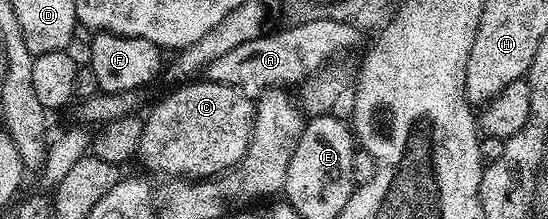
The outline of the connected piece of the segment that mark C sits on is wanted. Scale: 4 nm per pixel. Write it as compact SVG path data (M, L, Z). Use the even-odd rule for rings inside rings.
M194 81L184 85L177 85L172 88L170 95L165 95L153 108L150 109L149 115L144 116L145 124L143 125L143 137L141 138L141 150L139 159L142 159L149 167L154 167L154 172L168 173L173 177L212 177L220 175L222 171L228 171L229 168L235 166L238 161L247 153L249 142L253 139L253 117L255 114L254 100L248 99L243 93L239 93L239 89L235 89L231 85L223 85L222 83L211 83L208 81Z

